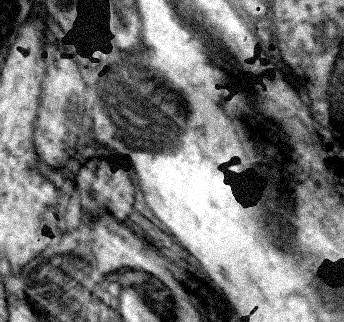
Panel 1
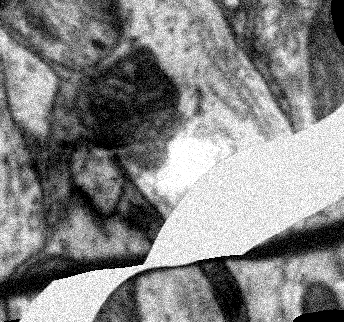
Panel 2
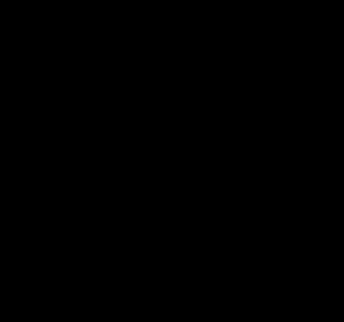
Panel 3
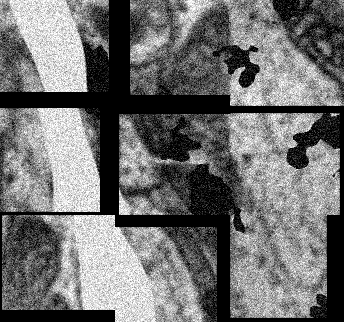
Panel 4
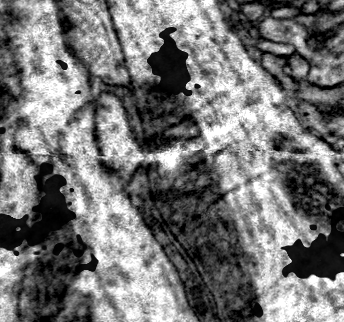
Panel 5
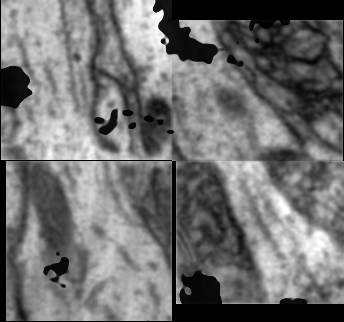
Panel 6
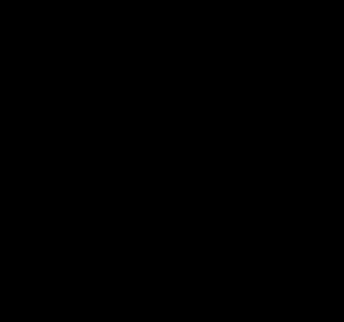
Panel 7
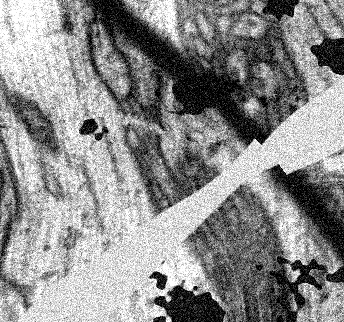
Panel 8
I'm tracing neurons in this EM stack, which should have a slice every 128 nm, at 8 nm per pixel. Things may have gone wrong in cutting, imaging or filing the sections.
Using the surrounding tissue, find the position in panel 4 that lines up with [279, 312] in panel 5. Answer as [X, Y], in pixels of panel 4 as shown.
[276, 303]

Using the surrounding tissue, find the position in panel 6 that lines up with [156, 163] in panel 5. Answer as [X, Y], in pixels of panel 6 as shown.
[153, 169]

